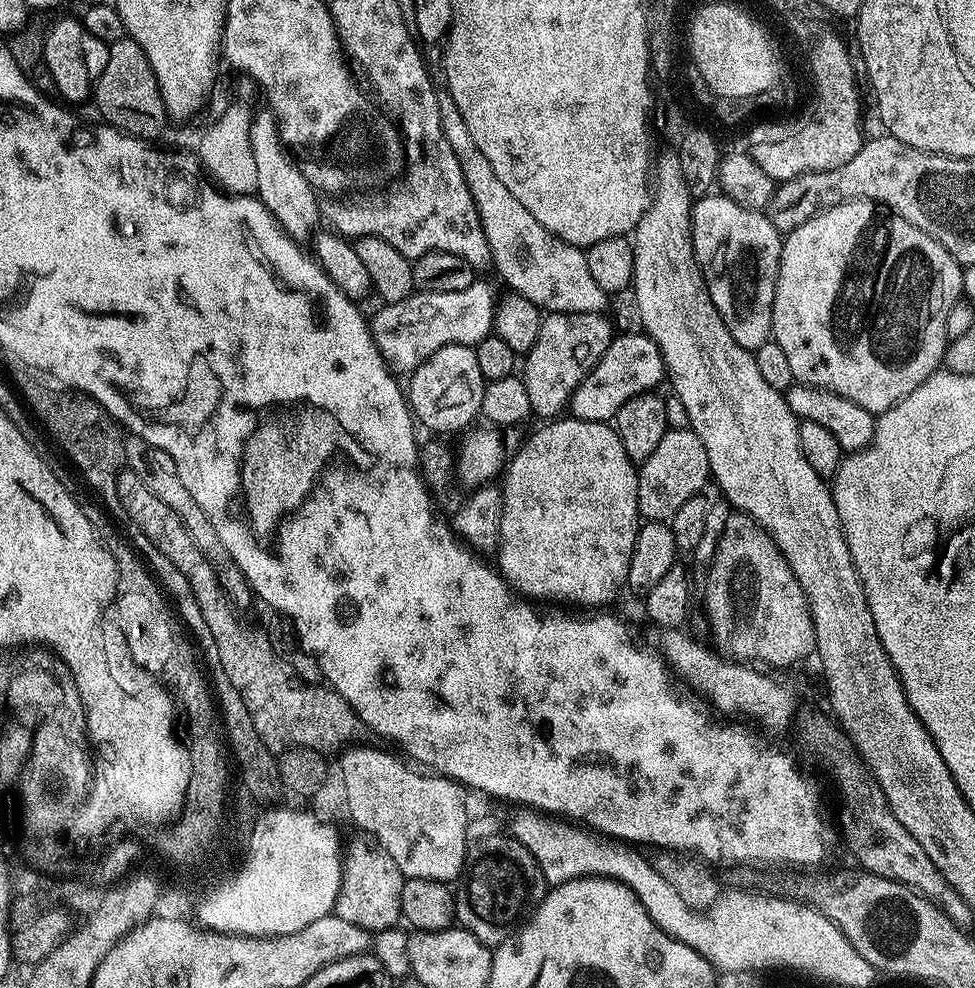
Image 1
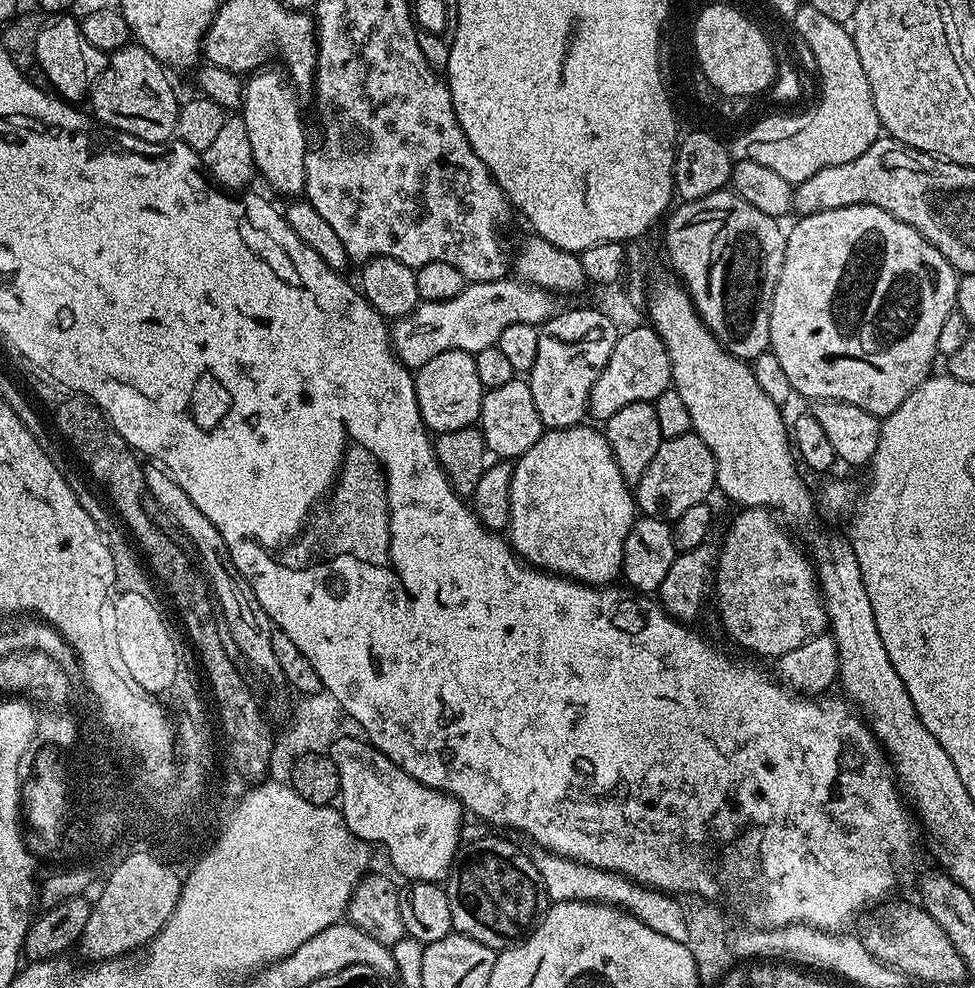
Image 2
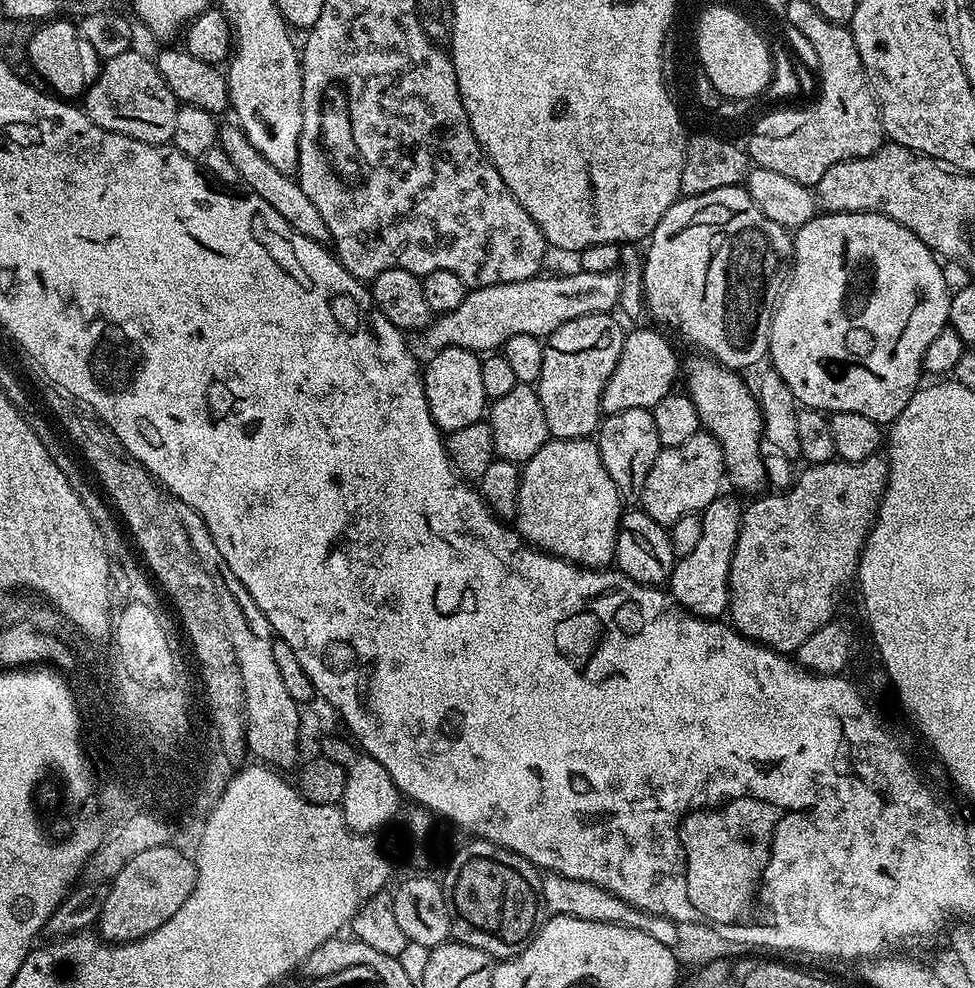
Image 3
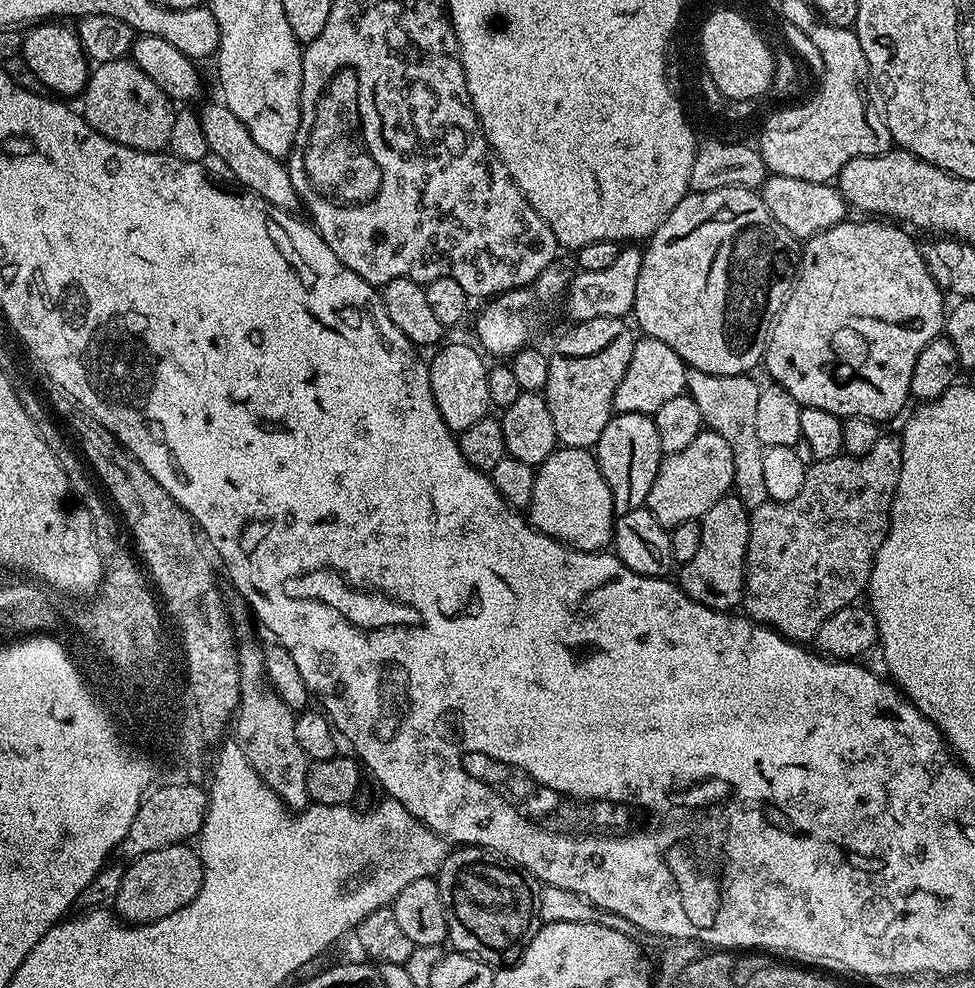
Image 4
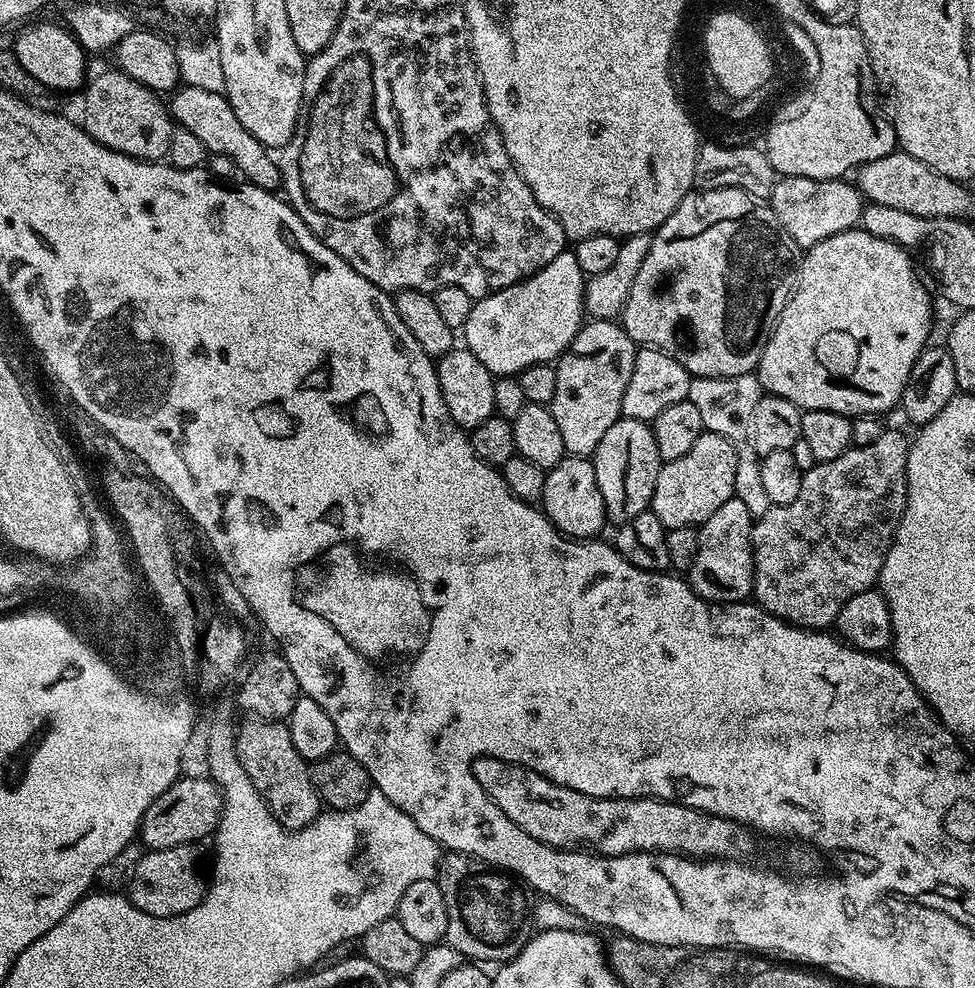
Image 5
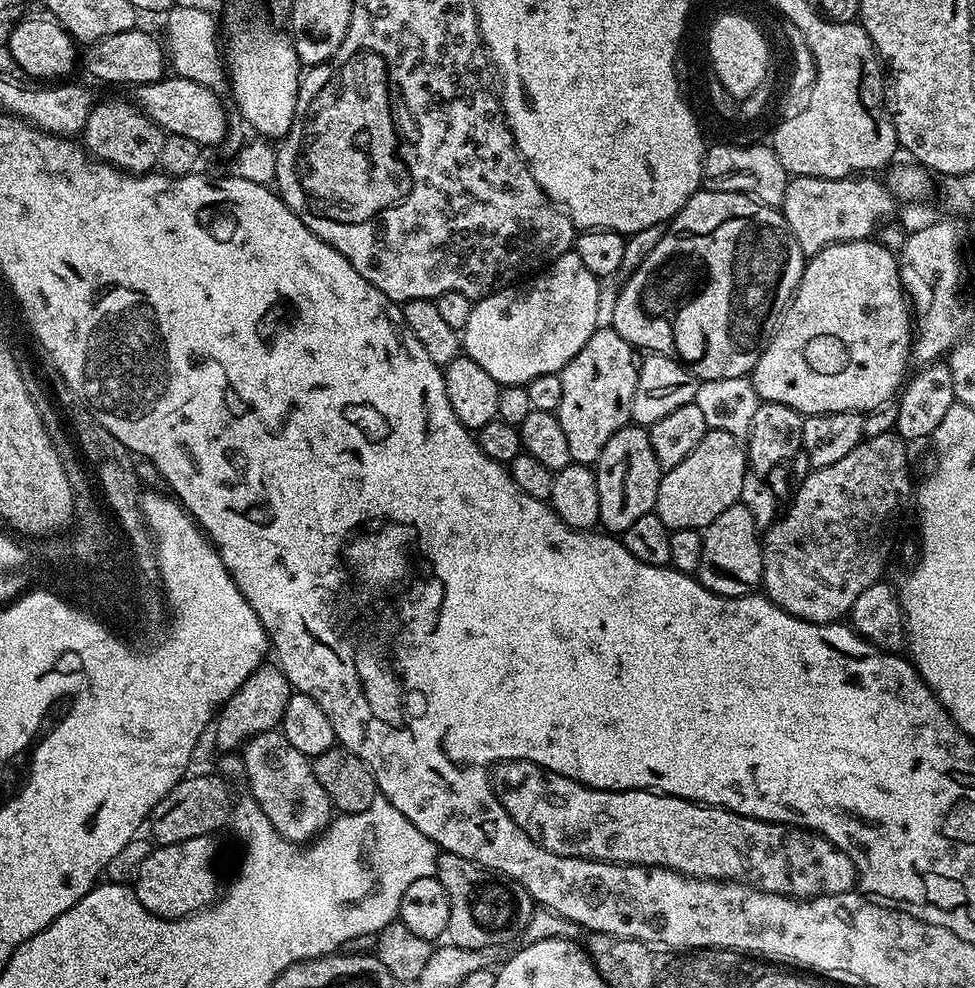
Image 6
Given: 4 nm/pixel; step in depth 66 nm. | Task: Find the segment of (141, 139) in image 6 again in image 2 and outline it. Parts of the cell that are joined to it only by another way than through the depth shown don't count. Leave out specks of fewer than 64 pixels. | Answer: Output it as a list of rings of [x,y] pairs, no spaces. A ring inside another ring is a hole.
[[[130,42],[126,46],[122,46],[107,57],[106,63],[99,69],[98,75],[95,77],[90,93],[93,112],[91,115],[103,127],[117,132],[125,132],[134,138],[142,138],[142,142],[147,144],[162,144],[171,141],[176,131],[178,99],[176,100],[176,92],[172,89],[167,74],[169,75],[165,65],[160,64],[158,58],[154,58],[154,54],[150,54],[150,50],[146,50],[141,44]]]

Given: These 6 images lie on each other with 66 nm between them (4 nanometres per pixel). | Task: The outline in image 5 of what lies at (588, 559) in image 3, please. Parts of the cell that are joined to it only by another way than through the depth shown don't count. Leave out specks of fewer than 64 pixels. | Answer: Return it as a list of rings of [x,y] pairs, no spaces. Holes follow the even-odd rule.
[[[565,455],[553,468],[545,471],[544,489],[539,503],[561,536],[573,540],[599,537],[606,525],[602,490],[598,490],[598,478],[594,478],[594,466],[591,459],[583,456]]]

